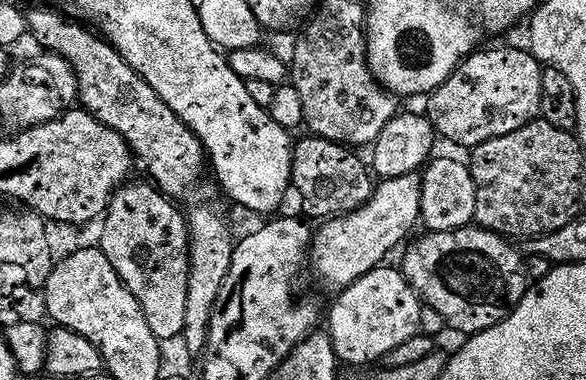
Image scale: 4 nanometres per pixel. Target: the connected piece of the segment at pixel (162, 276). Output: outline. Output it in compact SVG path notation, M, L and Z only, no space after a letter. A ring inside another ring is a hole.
M152 183L129 184L126 188L118 187L113 193L113 201L103 217L101 241L99 247L119 274L119 278L135 294L151 334L162 342L168 342L182 335L185 330L187 314L187 286L189 285L189 225L184 211L176 208L174 201L158 190Z

